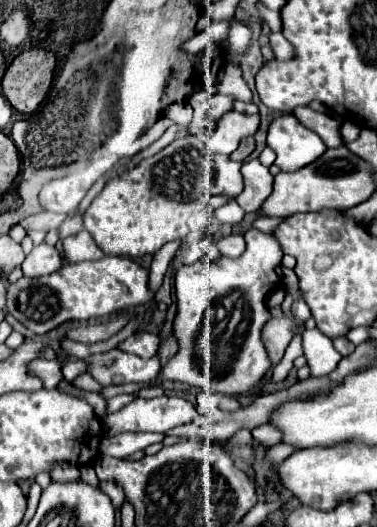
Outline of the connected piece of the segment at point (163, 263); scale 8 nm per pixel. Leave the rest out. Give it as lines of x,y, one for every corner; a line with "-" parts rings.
181,239
173,241
173,243
165,243
165,247
161,247
161,251
157,255
153,255
153,261
151,261
151,275
149,275
149,285
153,291
159,289
161,281
163,281
163,275
167,271
167,265
169,261
173,259
175,251
179,249
181,245

